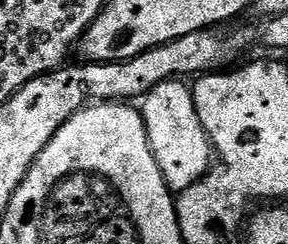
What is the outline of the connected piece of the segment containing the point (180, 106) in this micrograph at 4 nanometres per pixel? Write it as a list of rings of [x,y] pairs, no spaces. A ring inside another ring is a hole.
[[[172,80],[157,84],[157,88],[149,91],[141,102],[143,123],[157,168],[161,168],[161,176],[175,192],[198,182],[213,165],[211,140],[197,116],[192,87],[185,83],[183,80]]]

